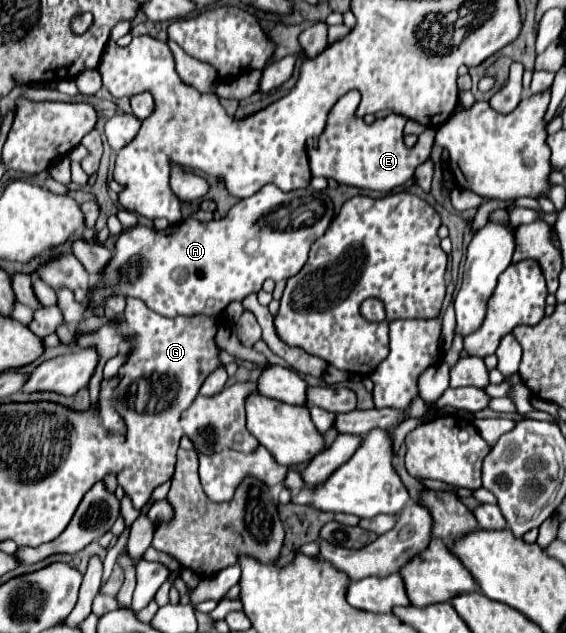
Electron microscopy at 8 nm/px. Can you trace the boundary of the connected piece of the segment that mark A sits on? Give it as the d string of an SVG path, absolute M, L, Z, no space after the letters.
M266 184L254 196L232 206L222 220L202 222L196 218L186 218L184 222L168 226L166 230L134 226L120 234L112 262L106 266L106 272L102 276L102 284L94 292L90 292L88 304L104 304L108 296L118 294L140 298L150 310L170 318L196 314L218 316L230 302L242 302L252 292L258 294L266 278L288 280L298 270L302 270L308 260L312 242L328 230L334 216L334 202L326 192L316 192L312 188L282 192L274 184Z

